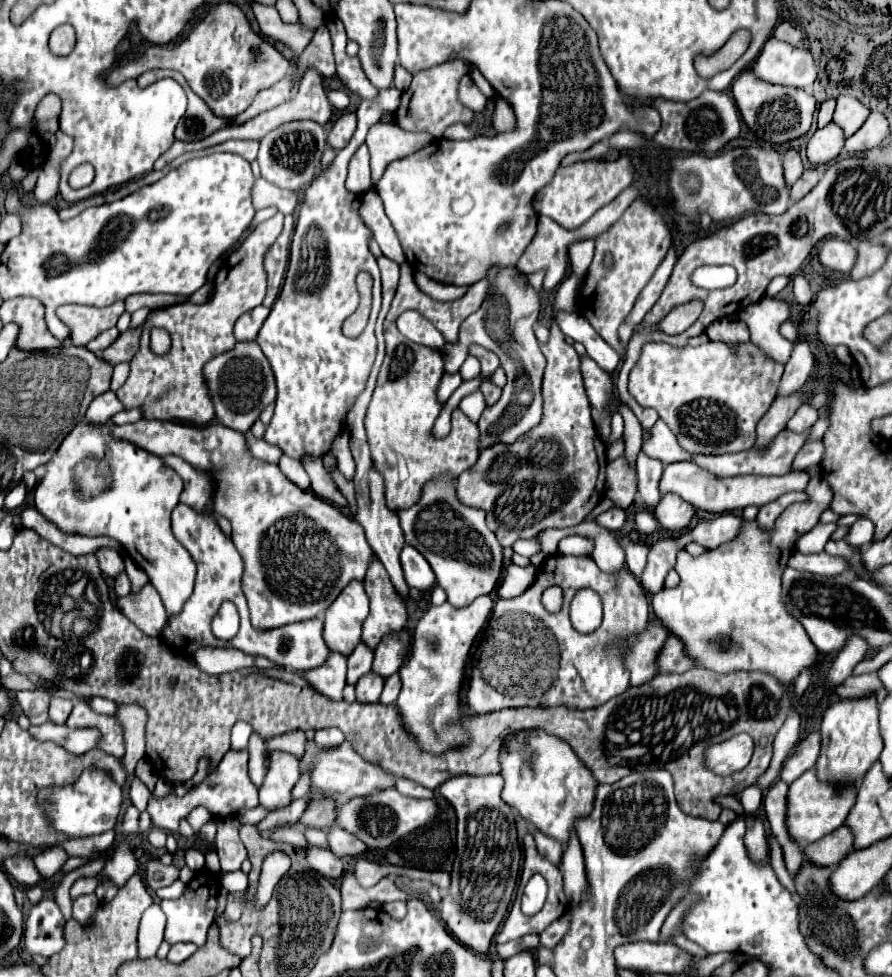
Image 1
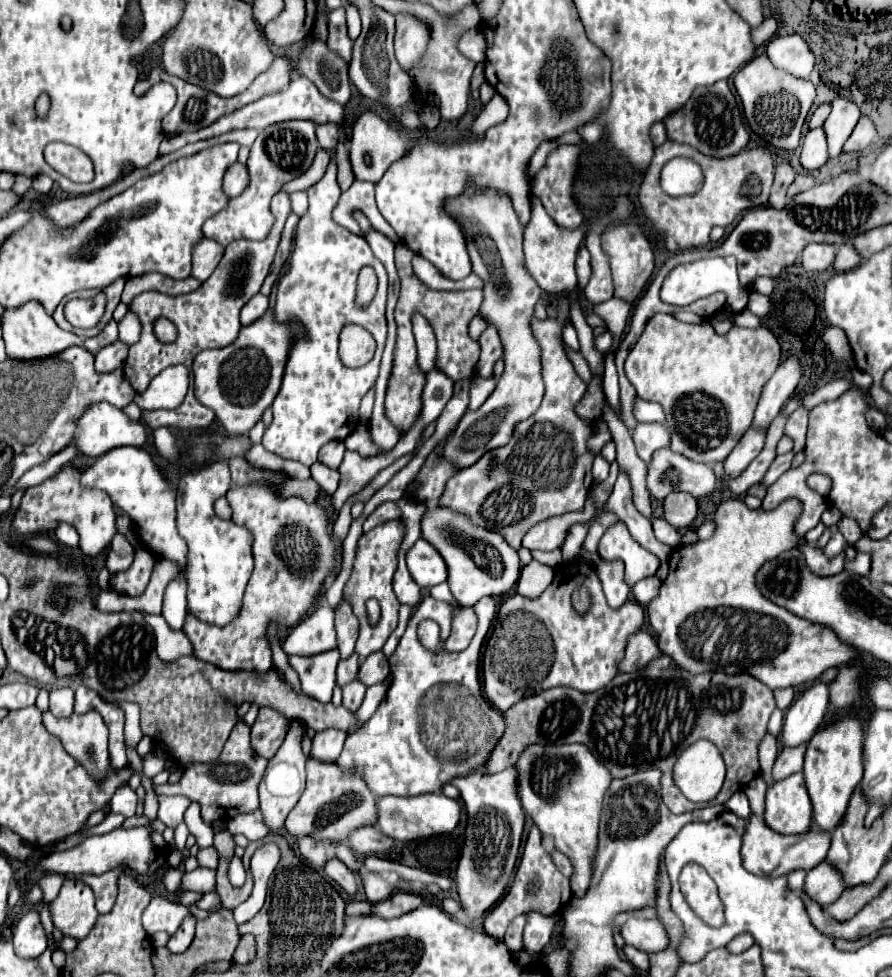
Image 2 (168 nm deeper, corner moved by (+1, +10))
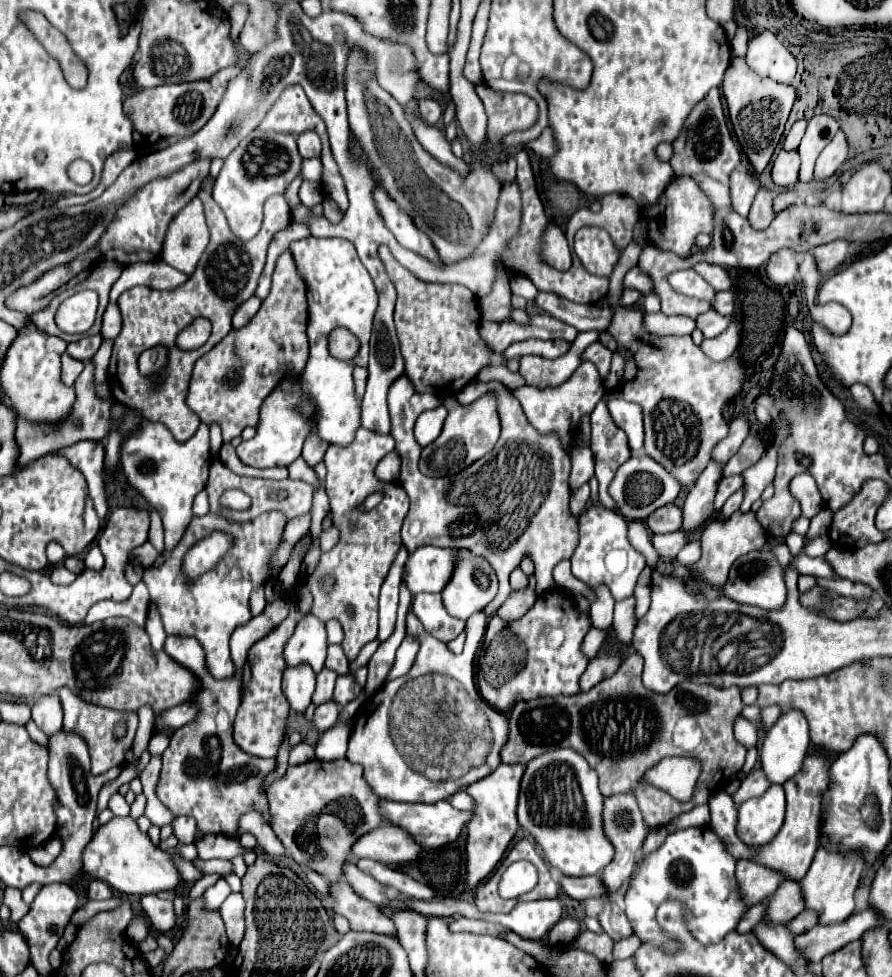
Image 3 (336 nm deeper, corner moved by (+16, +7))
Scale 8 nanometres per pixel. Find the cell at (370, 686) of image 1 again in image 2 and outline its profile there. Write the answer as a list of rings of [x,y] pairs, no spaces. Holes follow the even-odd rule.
[[[355,678],[351,684],[343,686],[343,706],[349,710],[357,710],[363,702],[365,690],[367,690],[367,686],[359,678]]]

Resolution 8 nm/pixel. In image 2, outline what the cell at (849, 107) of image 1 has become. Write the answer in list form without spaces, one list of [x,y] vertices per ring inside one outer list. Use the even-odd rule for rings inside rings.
[[[837,96],[833,100],[833,110],[823,124],[827,134],[827,144],[829,144],[829,158],[835,158],[841,154],[841,148],[845,140],[851,136],[859,118],[861,118],[861,110],[855,102],[843,96]]]

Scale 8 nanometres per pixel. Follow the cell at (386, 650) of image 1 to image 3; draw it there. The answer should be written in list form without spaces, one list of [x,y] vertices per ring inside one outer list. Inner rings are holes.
[[[352,673],[344,675],[344,677],[338,677],[336,679],[336,689],[334,689],[334,701],[338,705],[346,705],[350,701],[354,701],[358,697],[358,693],[362,691],[362,687],[354,681]]]

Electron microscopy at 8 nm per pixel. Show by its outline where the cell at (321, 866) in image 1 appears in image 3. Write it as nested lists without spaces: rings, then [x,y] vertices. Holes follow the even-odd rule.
[[[346,879],[330,887],[330,905],[334,913],[340,913],[350,921],[352,931],[372,931],[398,939],[396,925],[388,917],[384,917],[376,905],[356,895]]]

